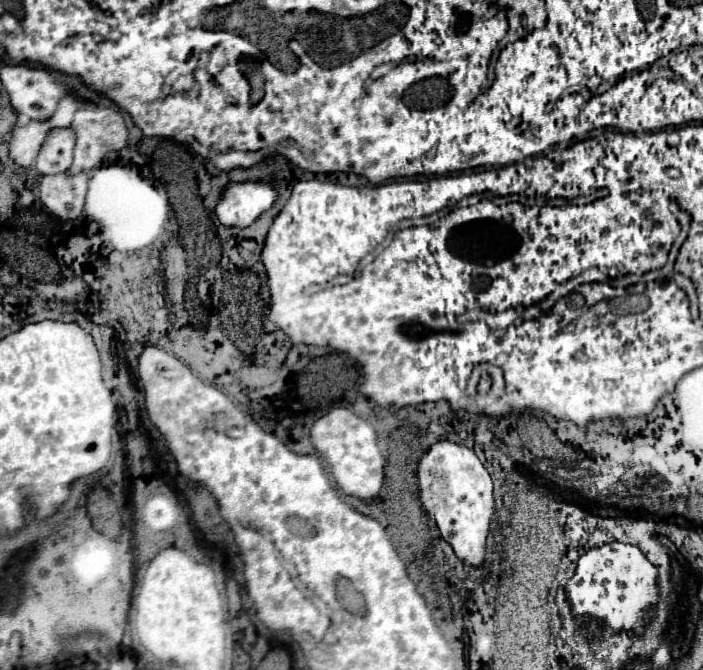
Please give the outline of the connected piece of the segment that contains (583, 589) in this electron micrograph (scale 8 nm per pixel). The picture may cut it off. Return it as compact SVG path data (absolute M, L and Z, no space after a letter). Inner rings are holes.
M613 541L599 549L587 551L579 559L577 571L567 583L567 595L577 615L593 617L603 623L601 633L615 633L617 629L633 629L635 633L643 633L645 613L659 601L657 569L637 547Z

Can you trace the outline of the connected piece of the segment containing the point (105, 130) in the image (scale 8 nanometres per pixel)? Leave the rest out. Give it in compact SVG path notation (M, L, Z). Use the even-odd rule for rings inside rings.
M87 107L87 109L79 109L73 117L71 127L77 133L77 145L75 145L75 159L73 165L69 167L71 173L79 173L81 169L91 169L97 167L101 163L101 159L109 153L109 151L119 151L127 145L127 127L125 127L125 119L123 115L113 109L113 107Z

